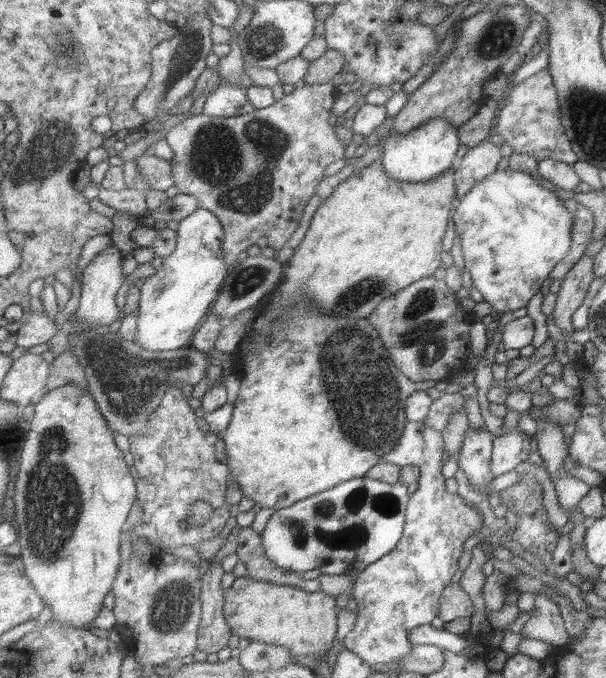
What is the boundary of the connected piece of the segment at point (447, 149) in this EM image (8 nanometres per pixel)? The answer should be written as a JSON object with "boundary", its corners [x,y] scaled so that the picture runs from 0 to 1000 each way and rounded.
{"boundary":[[[715,174],[695,183],[691,189],[678,192],[675,198],[655,198],[647,193],[635,206],[629,229],[640,260],[665,268],[705,268],[752,248],[751,227],[762,212],[757,189],[748,186],[738,174]]]}

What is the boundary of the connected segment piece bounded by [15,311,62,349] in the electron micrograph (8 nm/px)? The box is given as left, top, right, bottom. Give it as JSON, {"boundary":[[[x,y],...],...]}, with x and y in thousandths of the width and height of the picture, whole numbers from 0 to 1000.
{"boundary":[[[54,460],[46,475],[25,491],[26,507],[38,515],[74,507],[99,487],[102,485],[94,484],[89,469],[78,466],[78,460]]]}

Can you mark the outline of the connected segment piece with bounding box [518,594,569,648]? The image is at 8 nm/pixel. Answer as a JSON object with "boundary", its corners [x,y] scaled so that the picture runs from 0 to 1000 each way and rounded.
{"boundary":[[[883,876],[881,895],[875,910],[855,934],[876,944],[893,944],[909,954],[926,954],[937,947],[939,938],[929,925],[929,913],[916,886],[898,876]]]}

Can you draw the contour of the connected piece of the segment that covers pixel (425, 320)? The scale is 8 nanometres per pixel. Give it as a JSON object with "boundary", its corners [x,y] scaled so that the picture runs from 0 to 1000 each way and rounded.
{"boundary":[[[715,407],[696,410],[678,422],[660,428],[642,440],[629,444],[629,450],[609,466],[609,475],[622,484],[639,516],[653,538],[685,563],[705,566],[721,563],[726,568],[744,560],[774,538],[774,481],[771,460],[761,454],[754,442],[754,431],[739,420],[734,410]]]}

